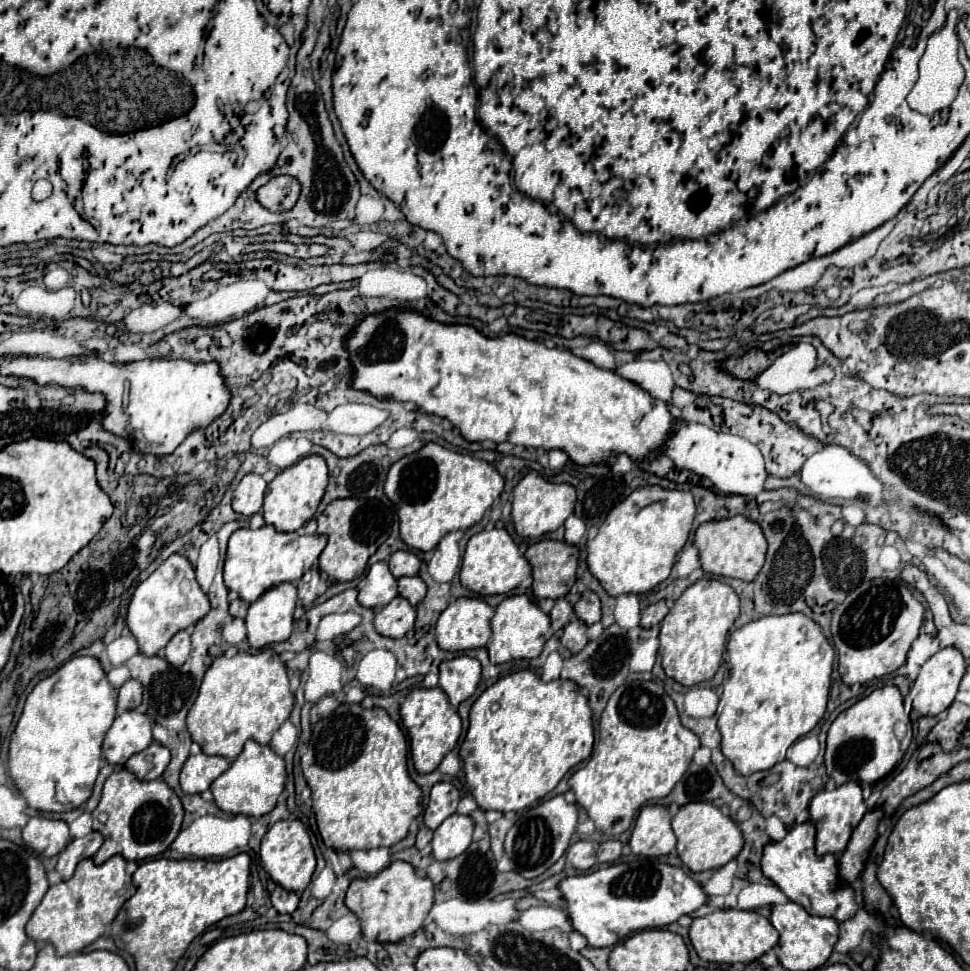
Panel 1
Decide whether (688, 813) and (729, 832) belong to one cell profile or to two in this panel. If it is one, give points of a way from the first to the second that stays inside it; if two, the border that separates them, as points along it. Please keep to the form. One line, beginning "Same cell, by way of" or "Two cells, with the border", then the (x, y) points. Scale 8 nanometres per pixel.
Same cell, by way of (711, 821)

